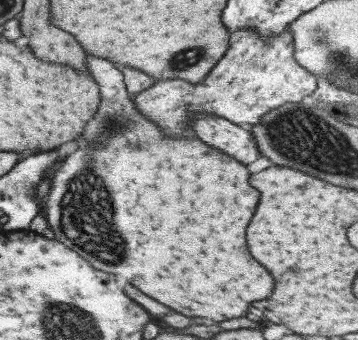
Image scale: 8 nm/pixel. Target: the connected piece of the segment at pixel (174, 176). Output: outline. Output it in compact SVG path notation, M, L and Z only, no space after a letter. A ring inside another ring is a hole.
M87 56L85 64L97 83L100 101L92 119L85 123L81 134L85 140L77 143L77 150L55 172L51 190L44 198L43 212L49 220L46 224L55 240L75 250L95 270L123 276L145 296L179 314L211 318L213 322L245 316L251 302L267 298L273 290L273 278L245 248L245 226L259 196L247 184L247 168L201 142L189 128L183 130L181 140L166 136L134 107L121 74L111 62ZM137 150L157 150L157 156L137 156Z

